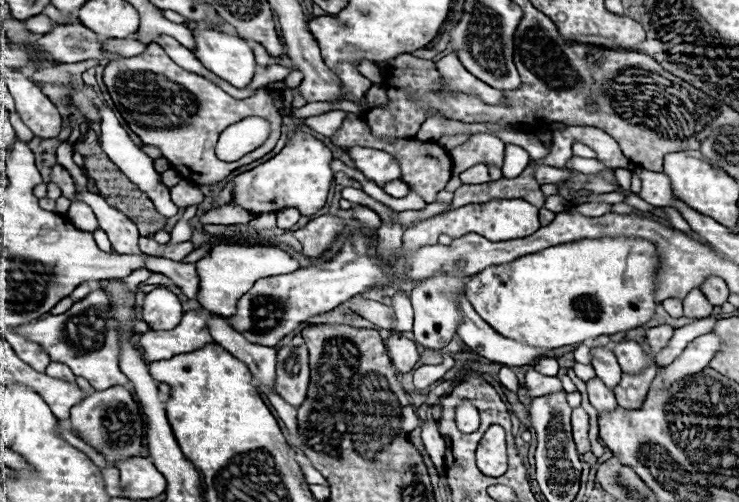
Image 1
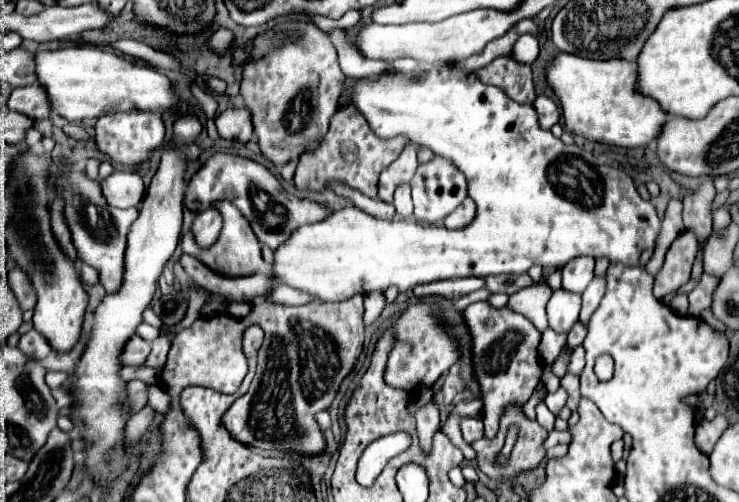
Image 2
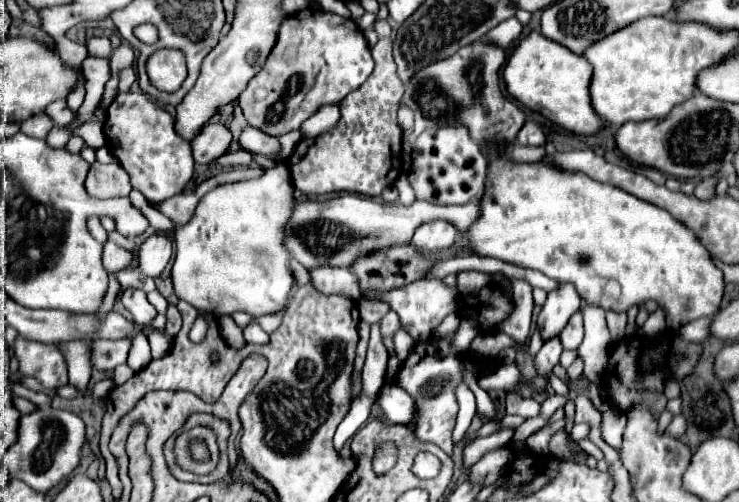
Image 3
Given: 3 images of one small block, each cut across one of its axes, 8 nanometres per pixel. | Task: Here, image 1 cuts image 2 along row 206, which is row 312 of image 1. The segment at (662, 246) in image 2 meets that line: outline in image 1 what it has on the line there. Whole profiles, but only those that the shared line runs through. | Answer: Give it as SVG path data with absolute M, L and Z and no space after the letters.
M666 298L666 300L662 302L662 306L664 306L664 310L666 310L672 318L680 318L680 316L682 316L682 302L680 302L680 300L676 300L676 298Z

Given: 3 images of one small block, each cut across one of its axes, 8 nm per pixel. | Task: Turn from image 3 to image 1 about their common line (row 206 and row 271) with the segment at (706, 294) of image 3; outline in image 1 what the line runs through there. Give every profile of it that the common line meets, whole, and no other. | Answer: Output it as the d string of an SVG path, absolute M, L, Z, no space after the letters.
M626 236L584 238L520 256L508 264L488 266L484 272L470 278L466 284L466 298L480 318L486 320L498 334L538 348L560 348L594 340L604 334L610 336L616 332L634 330L646 324L658 306L654 292L658 286L656 272L660 272L660 266L662 262L658 250L648 240Z

